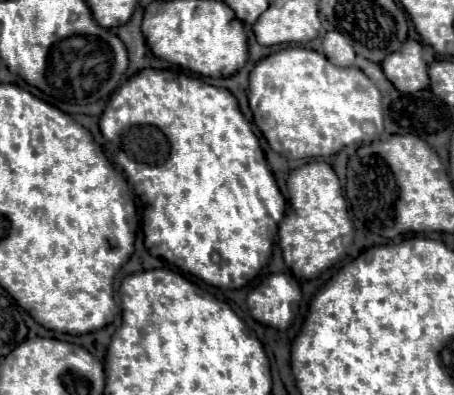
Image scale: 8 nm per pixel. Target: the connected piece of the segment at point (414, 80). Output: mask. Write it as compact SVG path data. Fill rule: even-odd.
M406 41L400 51L384 59L382 69L400 93L416 93L430 83L426 61L422 59L422 45L418 41Z

